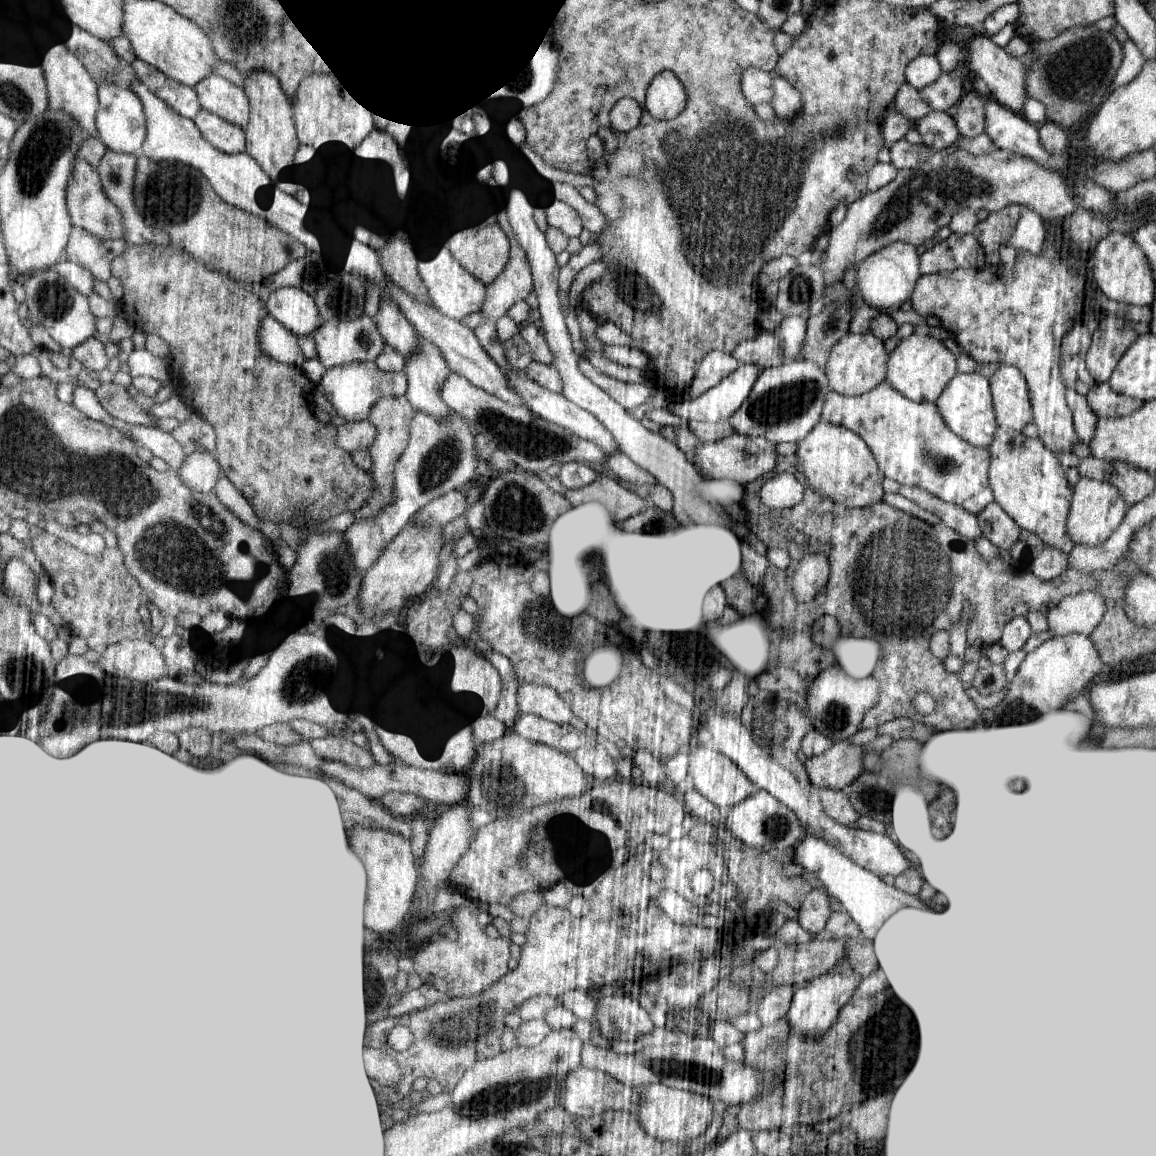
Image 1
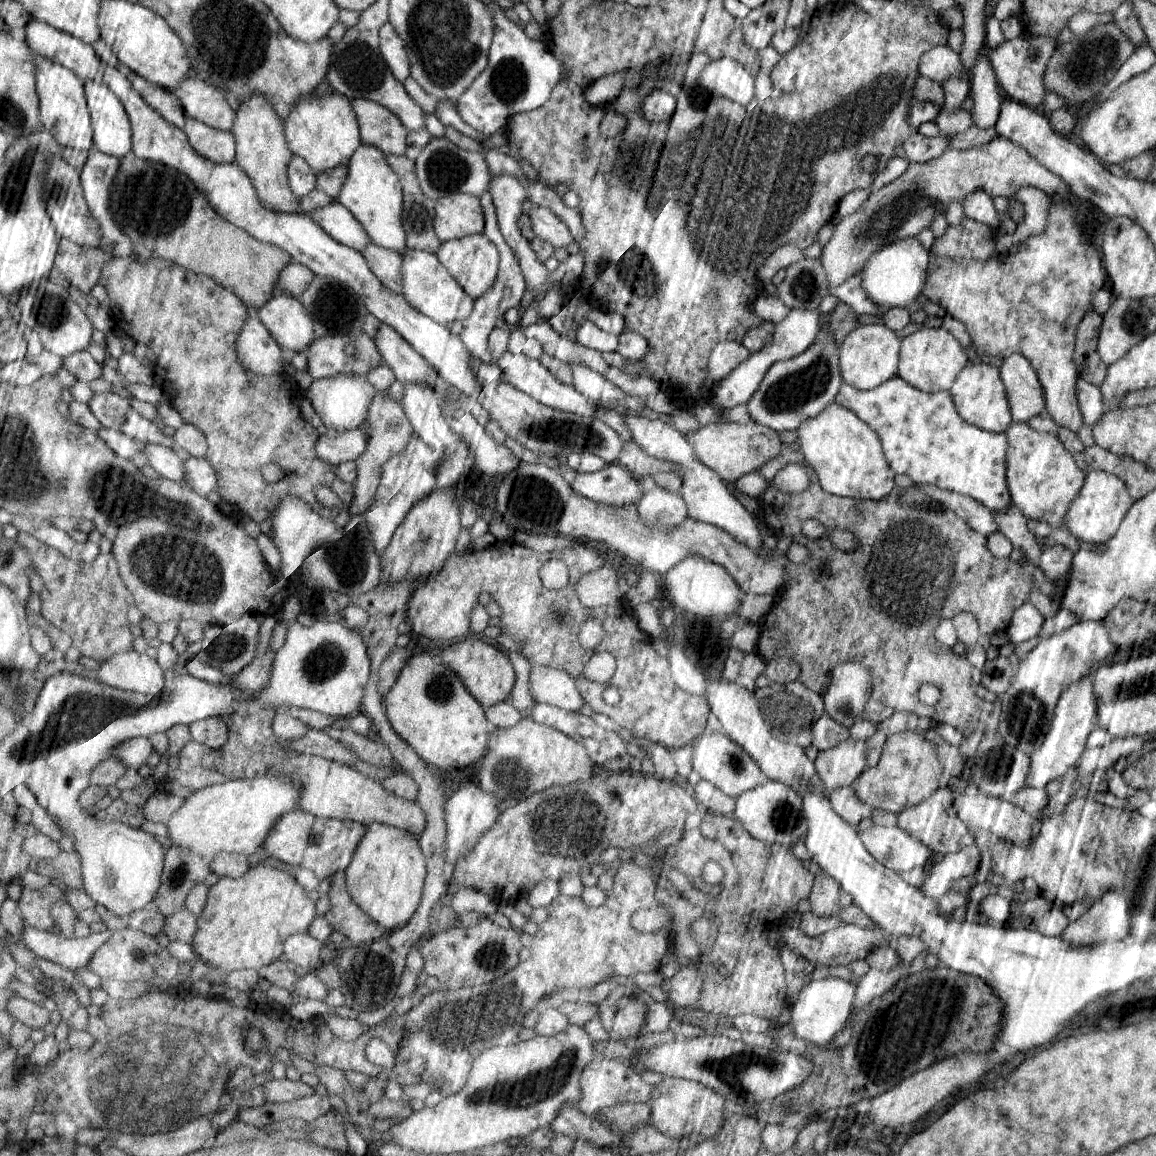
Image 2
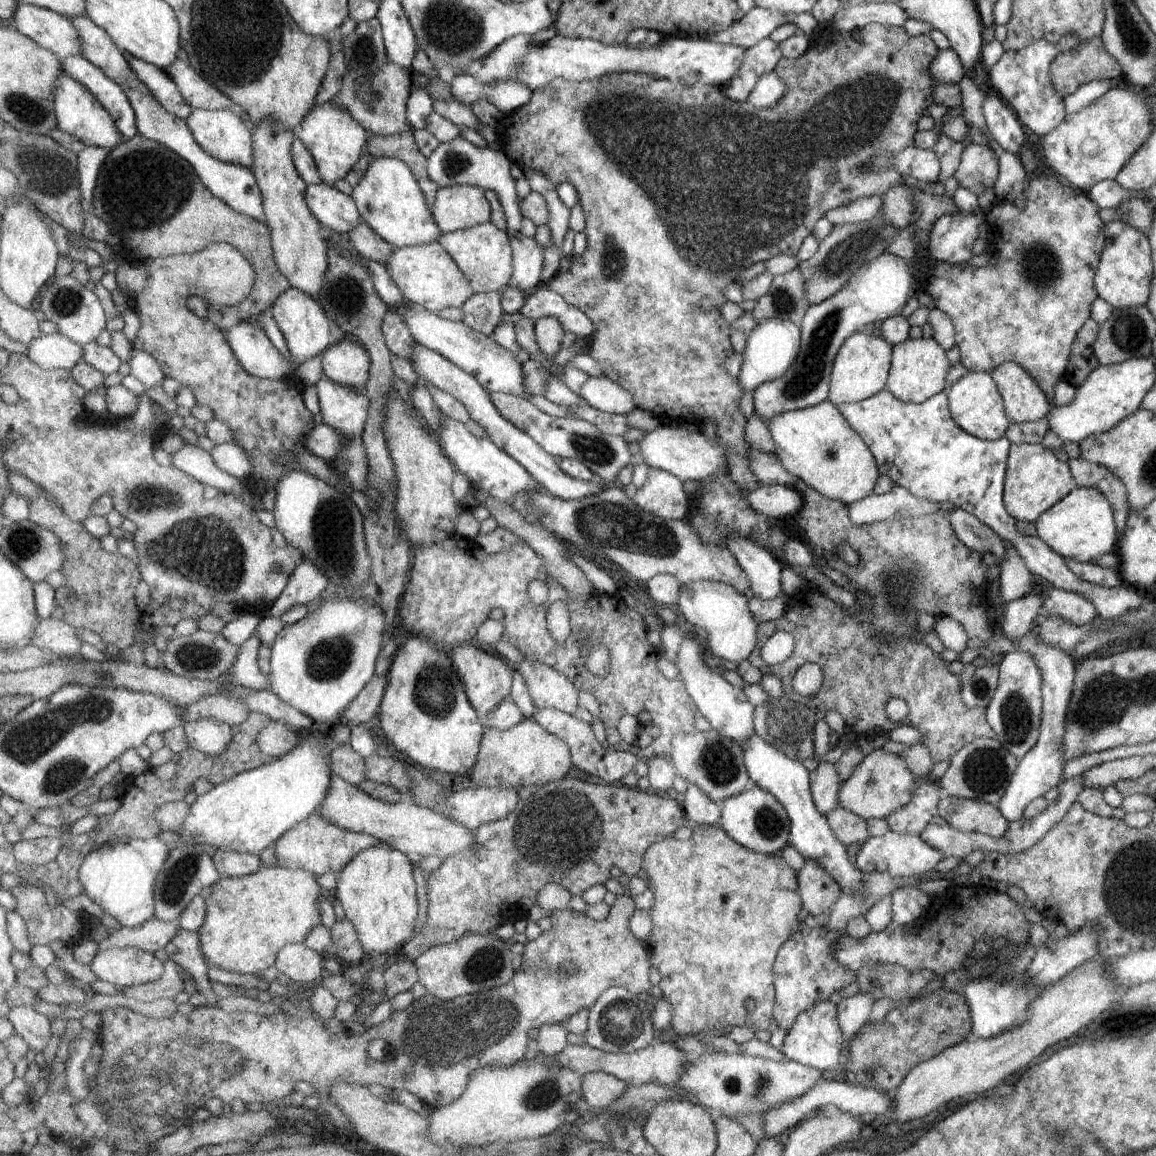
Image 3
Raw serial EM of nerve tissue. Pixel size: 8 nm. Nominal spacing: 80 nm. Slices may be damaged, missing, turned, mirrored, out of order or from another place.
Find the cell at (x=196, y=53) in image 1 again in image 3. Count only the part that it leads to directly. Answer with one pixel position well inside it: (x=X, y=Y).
(x=145, y=26)

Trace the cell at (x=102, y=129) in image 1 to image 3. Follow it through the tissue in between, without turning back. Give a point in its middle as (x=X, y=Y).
(x=115, y=99)

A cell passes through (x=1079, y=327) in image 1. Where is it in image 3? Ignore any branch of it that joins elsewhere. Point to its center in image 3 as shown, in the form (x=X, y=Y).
(x=1083, y=361)

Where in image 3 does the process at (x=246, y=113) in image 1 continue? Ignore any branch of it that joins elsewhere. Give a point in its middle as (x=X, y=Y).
(x=200, y=93)

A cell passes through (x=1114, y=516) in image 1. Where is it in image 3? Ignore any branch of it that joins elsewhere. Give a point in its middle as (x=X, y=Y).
(x=1082, y=526)

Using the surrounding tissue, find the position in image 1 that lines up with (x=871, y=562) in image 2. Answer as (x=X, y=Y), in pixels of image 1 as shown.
(x=861, y=571)

